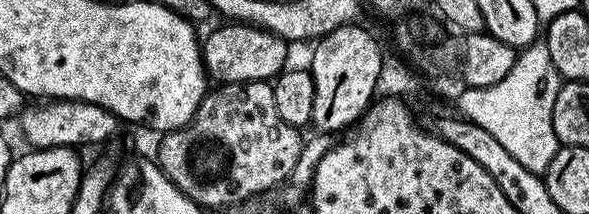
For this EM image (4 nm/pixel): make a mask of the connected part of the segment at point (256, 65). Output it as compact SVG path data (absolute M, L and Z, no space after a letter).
M241 22L219 25L223 26L217 27L208 38L204 37L201 42L203 68L214 81L216 78L216 83L265 82L283 73L288 65L287 50L289 50L289 44L284 38L268 30L263 30L259 26L245 26Z

